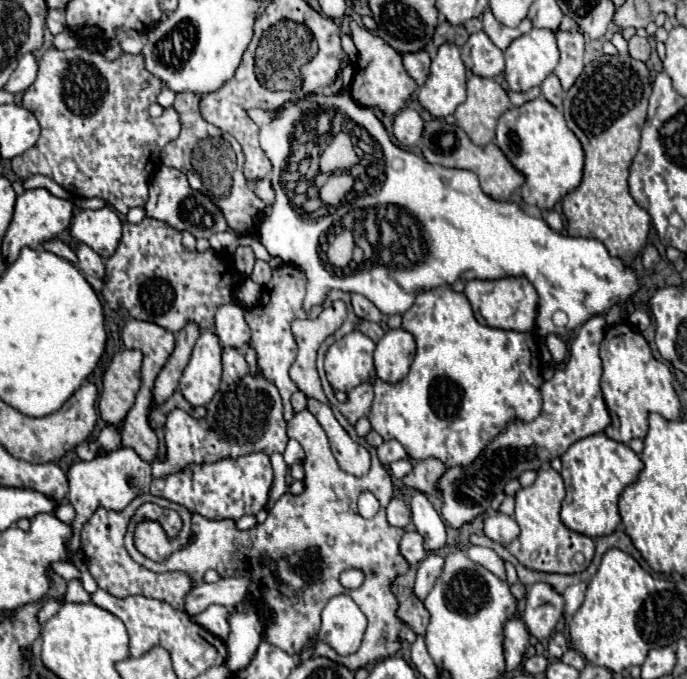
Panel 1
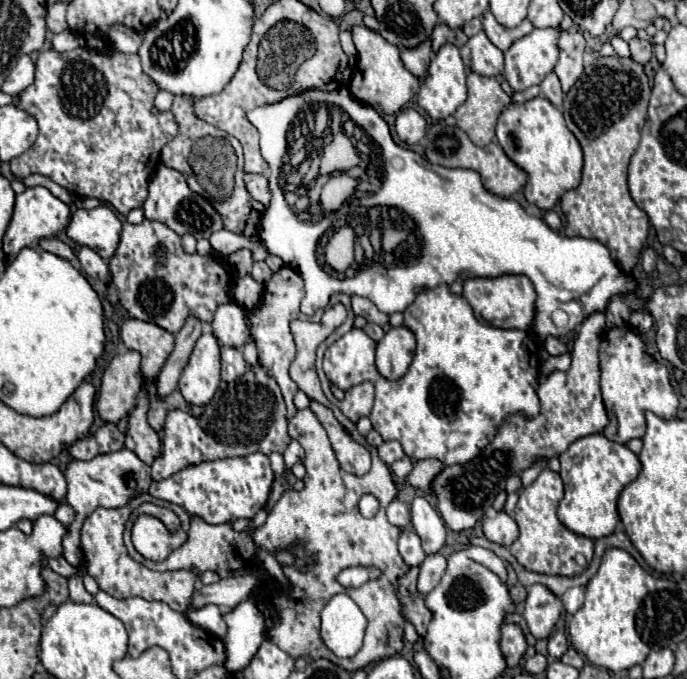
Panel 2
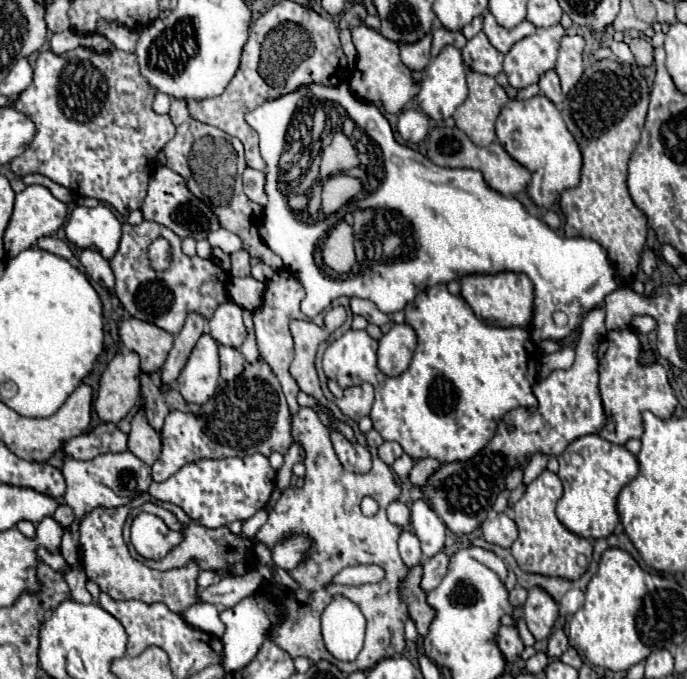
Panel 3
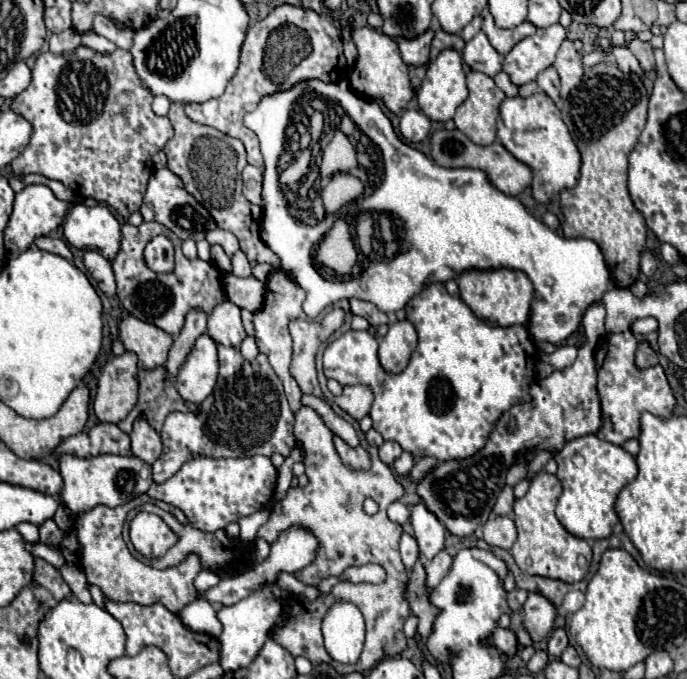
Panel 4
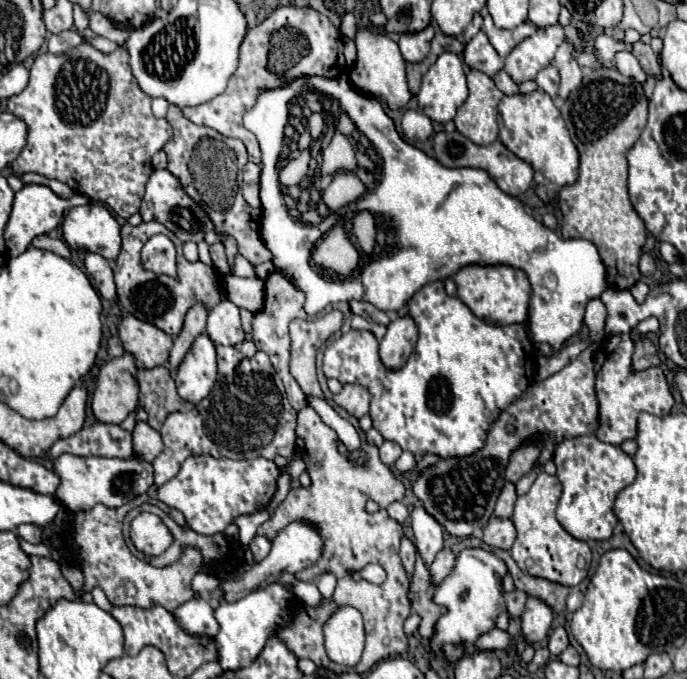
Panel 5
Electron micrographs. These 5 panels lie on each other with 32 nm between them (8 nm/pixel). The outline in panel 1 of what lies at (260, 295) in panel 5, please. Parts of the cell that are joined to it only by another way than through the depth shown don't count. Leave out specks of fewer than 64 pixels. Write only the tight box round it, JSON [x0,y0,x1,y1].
[236,278,260,306]

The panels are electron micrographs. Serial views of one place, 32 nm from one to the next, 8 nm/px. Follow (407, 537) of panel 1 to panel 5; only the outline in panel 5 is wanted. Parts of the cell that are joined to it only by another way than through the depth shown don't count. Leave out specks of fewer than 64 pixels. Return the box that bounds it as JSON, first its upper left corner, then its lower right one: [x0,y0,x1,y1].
[400,538,416,574]

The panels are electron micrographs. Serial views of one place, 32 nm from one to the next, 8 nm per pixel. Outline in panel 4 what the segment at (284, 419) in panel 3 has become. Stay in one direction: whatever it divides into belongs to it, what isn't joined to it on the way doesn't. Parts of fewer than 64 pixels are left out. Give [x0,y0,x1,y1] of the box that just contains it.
[152,354,296,484]

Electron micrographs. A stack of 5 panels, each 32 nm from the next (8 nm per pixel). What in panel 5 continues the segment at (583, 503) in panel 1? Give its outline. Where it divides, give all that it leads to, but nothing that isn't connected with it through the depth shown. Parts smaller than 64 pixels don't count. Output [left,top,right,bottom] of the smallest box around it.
[554,434,636,540]

